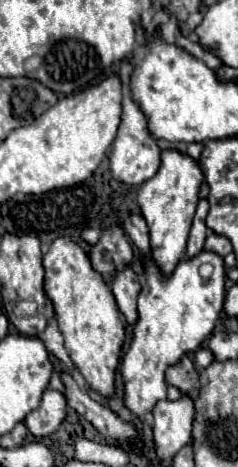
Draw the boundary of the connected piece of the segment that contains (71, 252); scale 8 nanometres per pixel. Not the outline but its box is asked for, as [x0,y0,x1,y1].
[44,236,124,396]

